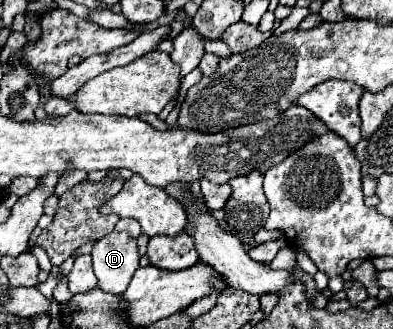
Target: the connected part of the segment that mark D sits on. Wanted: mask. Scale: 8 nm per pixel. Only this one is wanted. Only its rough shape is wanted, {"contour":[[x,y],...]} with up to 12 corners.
{"contour":[[128,231],[96,241],[92,259],[98,287],[124,293],[140,267]]}

